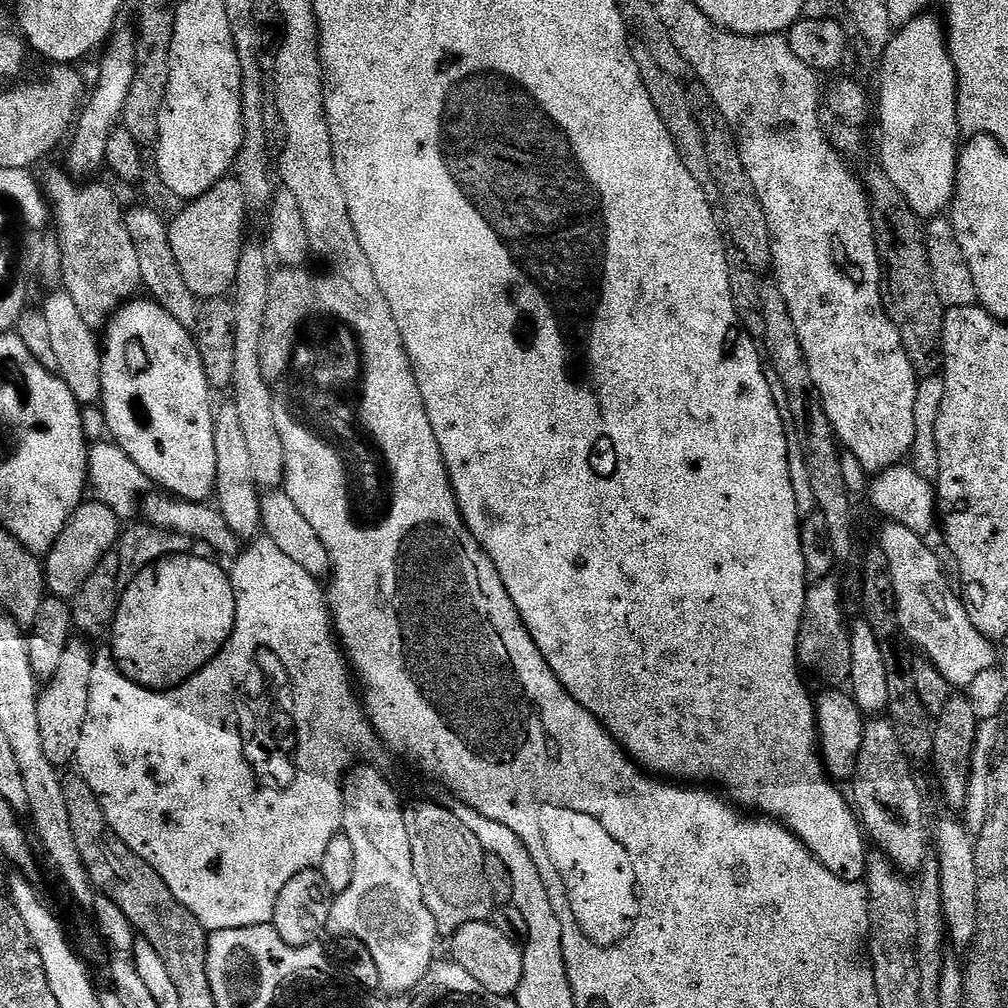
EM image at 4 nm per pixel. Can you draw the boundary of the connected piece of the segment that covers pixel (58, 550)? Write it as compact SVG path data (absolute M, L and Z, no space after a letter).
M95 502L81 503L43 561L47 591L61 598L75 597L86 580L96 573L96 567L102 562L102 558L117 547L121 535L122 520L116 516L114 510Z

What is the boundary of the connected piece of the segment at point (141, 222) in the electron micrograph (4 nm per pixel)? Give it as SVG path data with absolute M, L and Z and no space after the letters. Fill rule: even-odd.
M129 207L124 221L130 230L134 250L138 250L138 266L142 266L143 287L146 292L148 288L147 295L157 304L161 304L174 318L178 318L178 322L182 322L184 328L195 329L198 298L192 293L190 286L186 286L186 282L182 278L182 270L178 270L174 250L170 250L168 224L154 209L140 207Z

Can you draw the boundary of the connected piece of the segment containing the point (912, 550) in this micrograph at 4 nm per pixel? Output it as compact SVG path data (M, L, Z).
M891 522L883 525L885 528L880 532L879 551L886 554L888 569L894 582L896 591L896 605L900 616L900 630L906 637L909 645L917 644L919 650L927 660L948 679L953 689L964 690L978 674L986 670L997 667L996 660L997 645L991 640L987 640L974 626L968 617L968 611L964 608L964 601L957 593L952 592L946 584L946 578L943 577L942 568L939 566L939 560L935 551L928 549L924 545L925 537L914 530L906 530L906 526L893 524Z

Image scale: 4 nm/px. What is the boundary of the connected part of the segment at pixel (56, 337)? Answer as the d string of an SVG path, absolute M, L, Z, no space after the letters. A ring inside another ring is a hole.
M62 288L52 293L40 309L46 318L53 351L58 361L57 375L66 382L75 400L82 406L99 403L102 394L101 358L103 351L97 333L86 325L78 311L78 306L74 304L68 292Z

